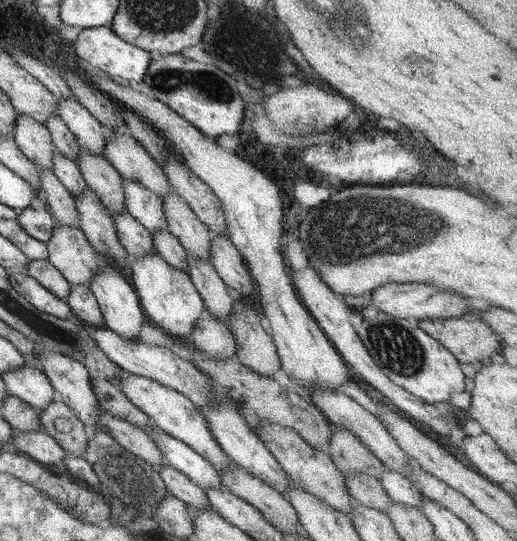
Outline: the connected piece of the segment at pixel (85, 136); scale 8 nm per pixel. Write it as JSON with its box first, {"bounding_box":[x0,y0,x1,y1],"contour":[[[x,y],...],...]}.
{"bounding_box":[58,97,110,155],"contour":[[[75,97],[60,98],[58,112],[68,129],[78,138],[77,142],[81,148],[103,155],[110,129],[102,125]]]}

